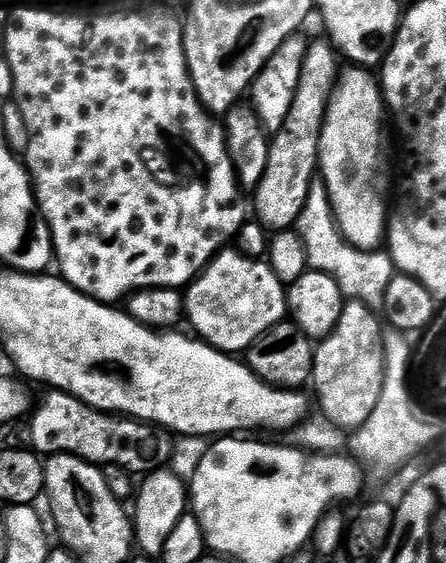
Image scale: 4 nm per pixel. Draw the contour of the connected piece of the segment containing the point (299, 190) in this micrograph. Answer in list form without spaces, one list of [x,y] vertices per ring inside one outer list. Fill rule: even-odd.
[[[324,38],[311,41],[305,50],[303,68],[300,71],[299,87],[295,100],[288,111],[287,119],[270,142],[267,169],[257,190],[254,190],[256,220],[266,230],[280,232],[292,228],[301,214],[303,203],[309,194],[318,162],[318,143],[321,141],[322,124],[325,122],[326,107],[330,95],[339,80],[338,54],[333,45]]]

